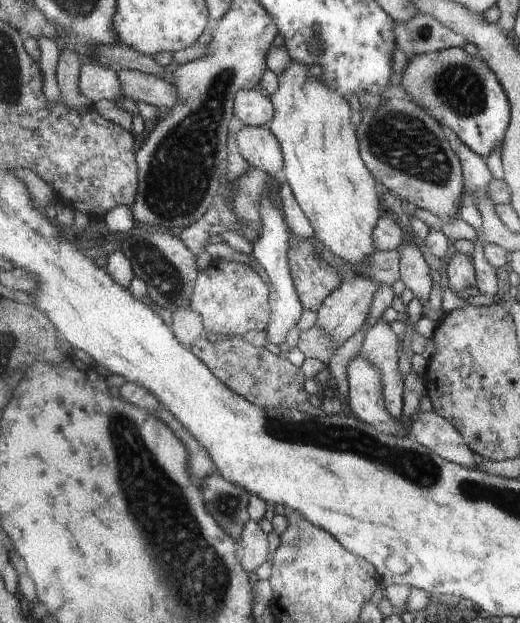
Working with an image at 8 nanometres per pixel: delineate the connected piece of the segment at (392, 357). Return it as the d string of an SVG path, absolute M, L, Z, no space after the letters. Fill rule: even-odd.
M379 318L365 332L359 354L361 357L366 357L366 360L378 370L385 406L397 419L401 416L401 406L403 406L403 374L398 364L400 343L390 324Z

